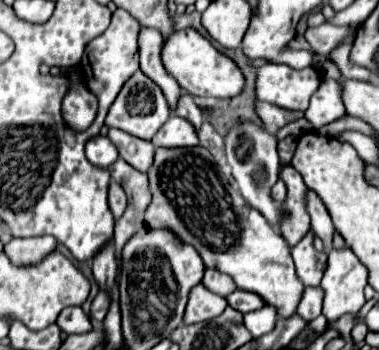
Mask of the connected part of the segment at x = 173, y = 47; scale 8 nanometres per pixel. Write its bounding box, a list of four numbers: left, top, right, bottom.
[162,28,244,98]

